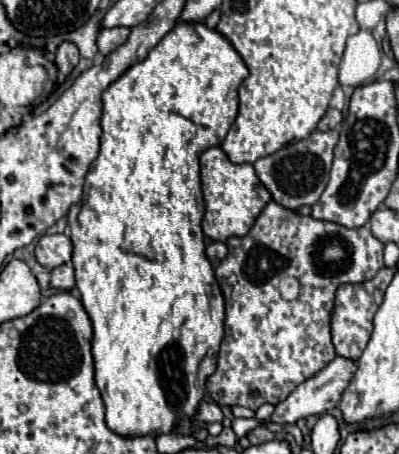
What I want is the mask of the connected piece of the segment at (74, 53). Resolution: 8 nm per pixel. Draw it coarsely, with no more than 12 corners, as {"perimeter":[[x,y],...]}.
{"perimeter":[[73,42],[57,48],[55,64],[65,76],[79,62],[79,50]]}

